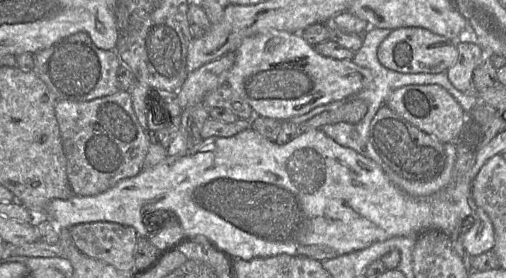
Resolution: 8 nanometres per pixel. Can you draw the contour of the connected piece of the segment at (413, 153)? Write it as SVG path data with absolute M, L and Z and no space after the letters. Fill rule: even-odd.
M382 106L370 125L370 141L383 162L410 181L431 181L443 172L447 154L445 144L410 124L388 106Z

